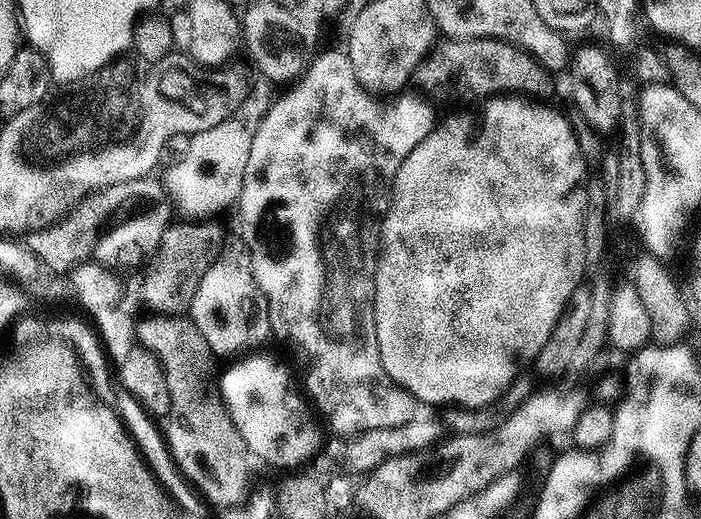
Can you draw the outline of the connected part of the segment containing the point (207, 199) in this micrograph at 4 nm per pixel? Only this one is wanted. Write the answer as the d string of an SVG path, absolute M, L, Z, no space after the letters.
M229 118L210 130L202 130L187 141L188 149L177 164L168 168L162 183L171 196L175 209L185 212L188 218L210 218L222 208L237 203L242 190L242 178L246 174L246 158L250 158L252 132Z

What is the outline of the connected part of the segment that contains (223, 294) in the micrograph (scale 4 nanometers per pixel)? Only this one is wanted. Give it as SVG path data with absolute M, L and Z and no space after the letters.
M229 239L206 274L202 274L202 282L192 299L190 319L202 338L206 338L206 346L210 346L216 358L236 358L259 349L256 348L259 344L270 340L272 327L268 317L268 303L256 284L250 254L243 240Z

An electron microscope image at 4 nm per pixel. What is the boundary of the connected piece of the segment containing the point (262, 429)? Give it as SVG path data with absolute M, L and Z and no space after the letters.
M260 354L237 359L229 363L232 365L221 376L219 373L218 395L255 459L257 456L270 464L296 464L306 459L312 450L312 440L304 429L313 416L309 401L302 395L297 381L296 384L292 381L286 365L268 356L256 355Z

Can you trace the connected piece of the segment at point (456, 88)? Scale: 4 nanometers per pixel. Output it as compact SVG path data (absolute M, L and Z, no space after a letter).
M451 38L445 39L443 42L436 44L428 57L418 65L414 75L415 83L420 83L419 87L425 93L433 92L433 94L428 93L433 97L449 96L452 100L477 100L480 102L497 94L519 94L524 98L544 98L540 96L548 96L552 92L553 73L544 68L539 60L528 52L514 47L513 44L507 44L504 40L454 40Z

